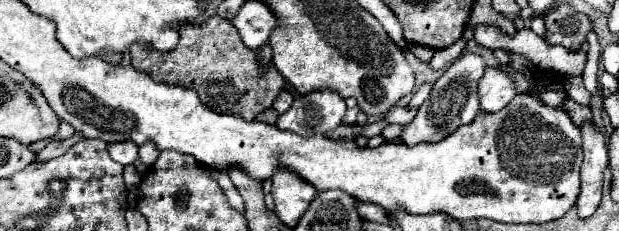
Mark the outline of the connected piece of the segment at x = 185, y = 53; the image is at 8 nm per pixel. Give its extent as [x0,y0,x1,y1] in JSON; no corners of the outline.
[132,16,284,122]

